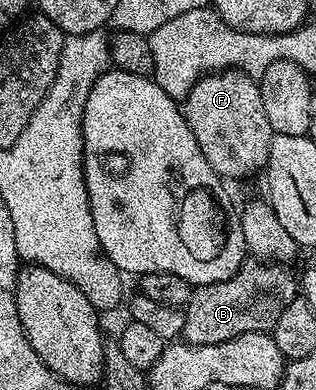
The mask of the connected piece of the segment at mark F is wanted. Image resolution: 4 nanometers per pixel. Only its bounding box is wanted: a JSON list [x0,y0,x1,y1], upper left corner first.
[182,68,274,180]

